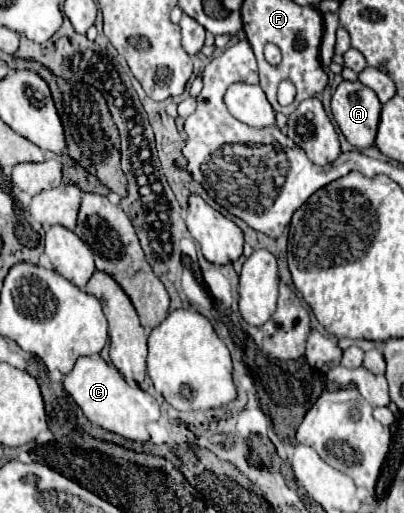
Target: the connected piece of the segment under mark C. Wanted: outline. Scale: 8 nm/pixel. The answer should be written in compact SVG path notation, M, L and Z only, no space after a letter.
M99 355L77 359L73 371L65 377L63 385L93 425L99 425L125 439L147 441L147 425L159 419L159 403L155 401L155 397L141 391L139 387L133 389L131 385L127 385L127 381L115 369L115 365L103 361Z

